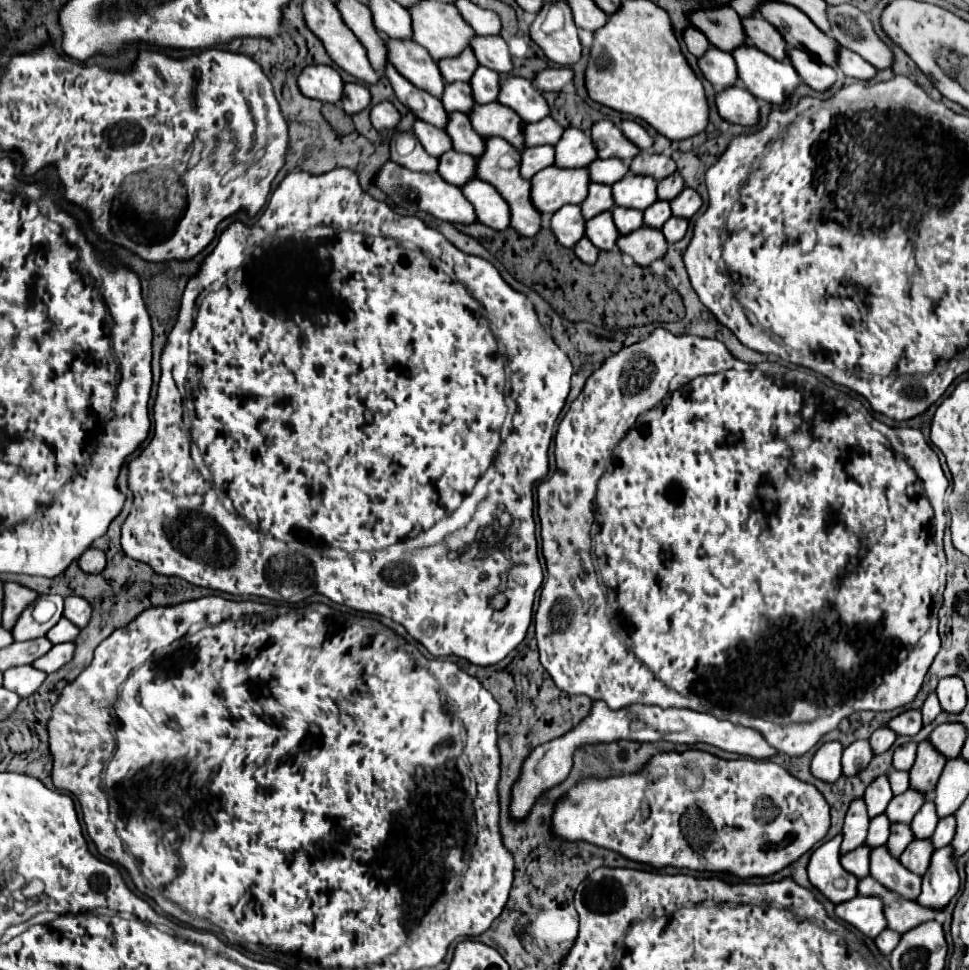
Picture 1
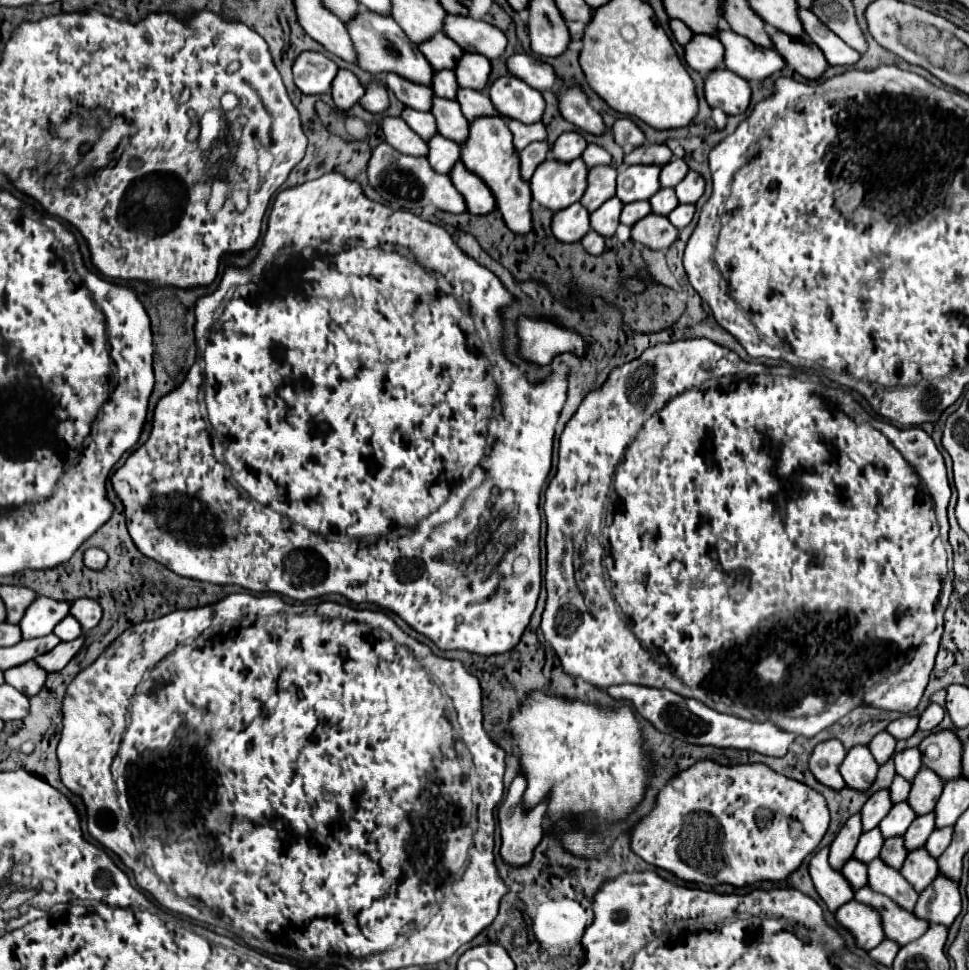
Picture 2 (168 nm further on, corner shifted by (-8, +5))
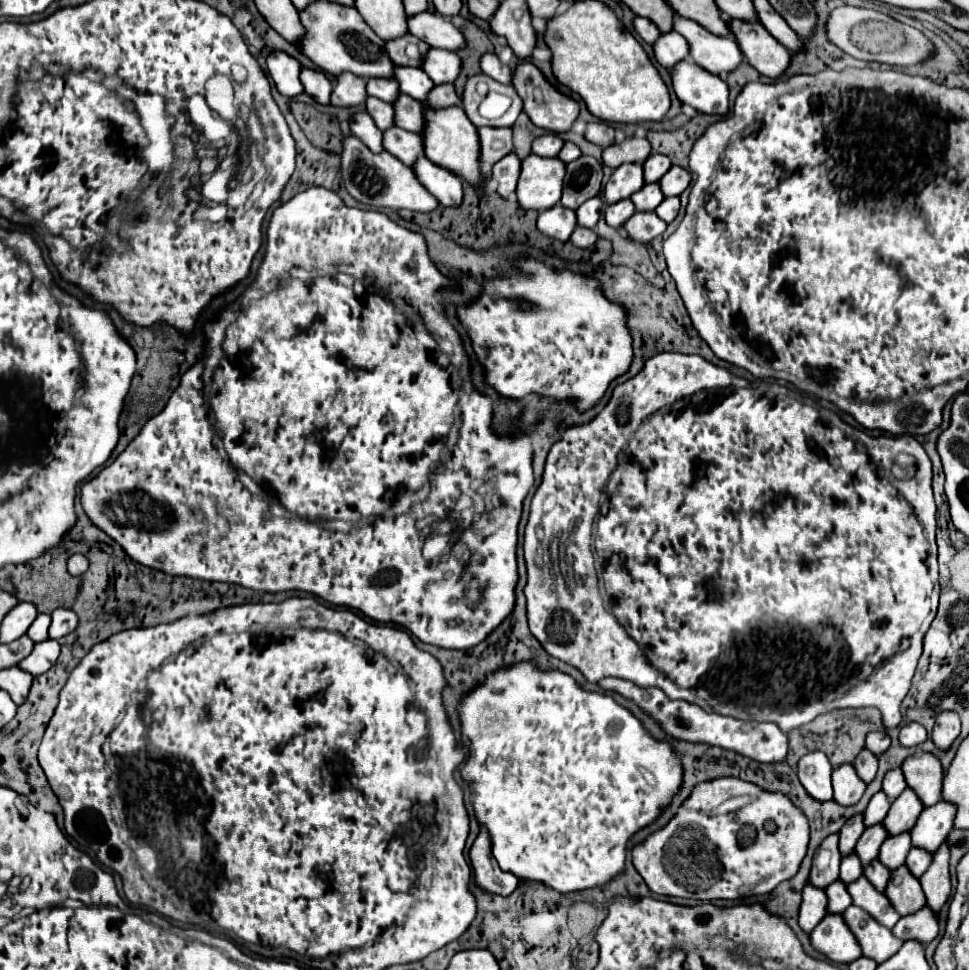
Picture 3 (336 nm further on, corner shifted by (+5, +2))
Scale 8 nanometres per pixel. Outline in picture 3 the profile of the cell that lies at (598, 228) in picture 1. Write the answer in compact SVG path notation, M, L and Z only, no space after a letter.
M598 196L586 200L578 210L576 210L576 220L580 226L584 228L594 228L598 218L600 218L600 208L602 208L602 200Z

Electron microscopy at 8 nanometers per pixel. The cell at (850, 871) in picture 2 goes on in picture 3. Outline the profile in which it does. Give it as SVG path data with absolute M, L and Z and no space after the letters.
M836 880L826 888L826 896L828 896L828 908L826 908L828 914L842 914L852 904L850 894L846 892L846 886L840 880Z

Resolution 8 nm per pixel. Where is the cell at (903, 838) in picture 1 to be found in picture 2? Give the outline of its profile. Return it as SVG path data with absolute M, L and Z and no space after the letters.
M889 837L881 849L881 859L887 861L887 865L901 869L903 861L905 861L907 849L905 849L905 839L903 837Z

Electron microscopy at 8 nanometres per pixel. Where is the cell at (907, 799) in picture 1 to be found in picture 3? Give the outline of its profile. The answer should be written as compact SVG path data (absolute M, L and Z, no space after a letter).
M876 824L874 828L866 828L856 844L856 856L862 862L862 868L866 868L876 856L882 846L882 842L888 838L888 832L882 828L882 824Z

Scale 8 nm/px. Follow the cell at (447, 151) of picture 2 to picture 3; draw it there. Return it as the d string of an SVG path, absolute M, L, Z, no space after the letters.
M392 126L382 132L382 146L386 152L402 160L402 164L410 166L422 154L422 136L414 132L406 132L398 126Z

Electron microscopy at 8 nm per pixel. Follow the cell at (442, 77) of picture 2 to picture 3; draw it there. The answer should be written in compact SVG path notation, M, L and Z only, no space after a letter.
M396 66L394 78L400 86L400 92L404 90L404 94L408 94L410 98L420 100L420 102L426 102L426 92L430 92L430 88L434 86L434 82L430 82L430 78L420 68Z

